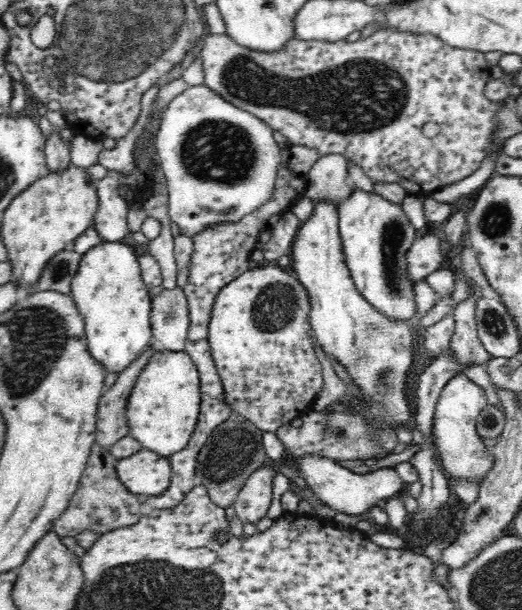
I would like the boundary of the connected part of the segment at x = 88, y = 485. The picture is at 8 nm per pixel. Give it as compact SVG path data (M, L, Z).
M95 441L91 445L78 489L74 492L68 507L55 521L53 532L60 537L76 537L84 529L92 529L102 535L112 529L138 523L138 519L143 516L141 503L138 502L137 495L128 491L120 481L114 465L116 461L109 452L109 448Z

